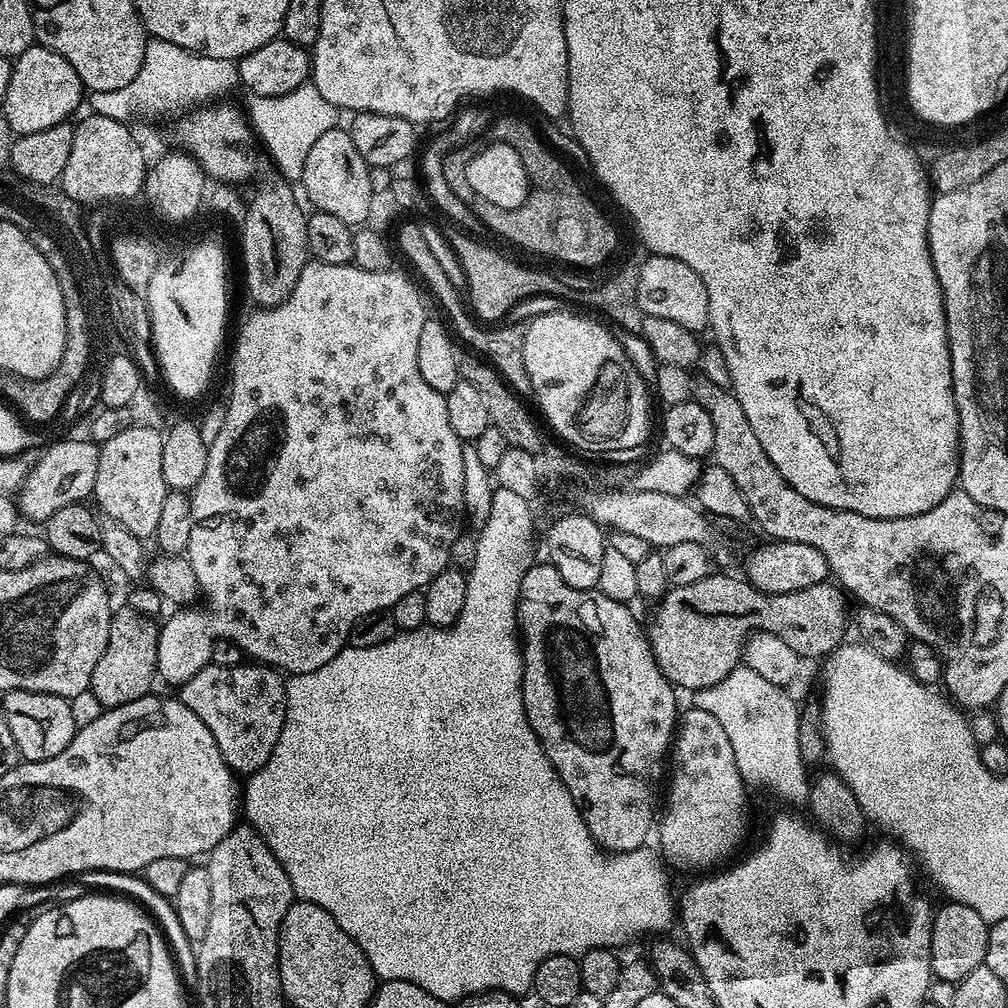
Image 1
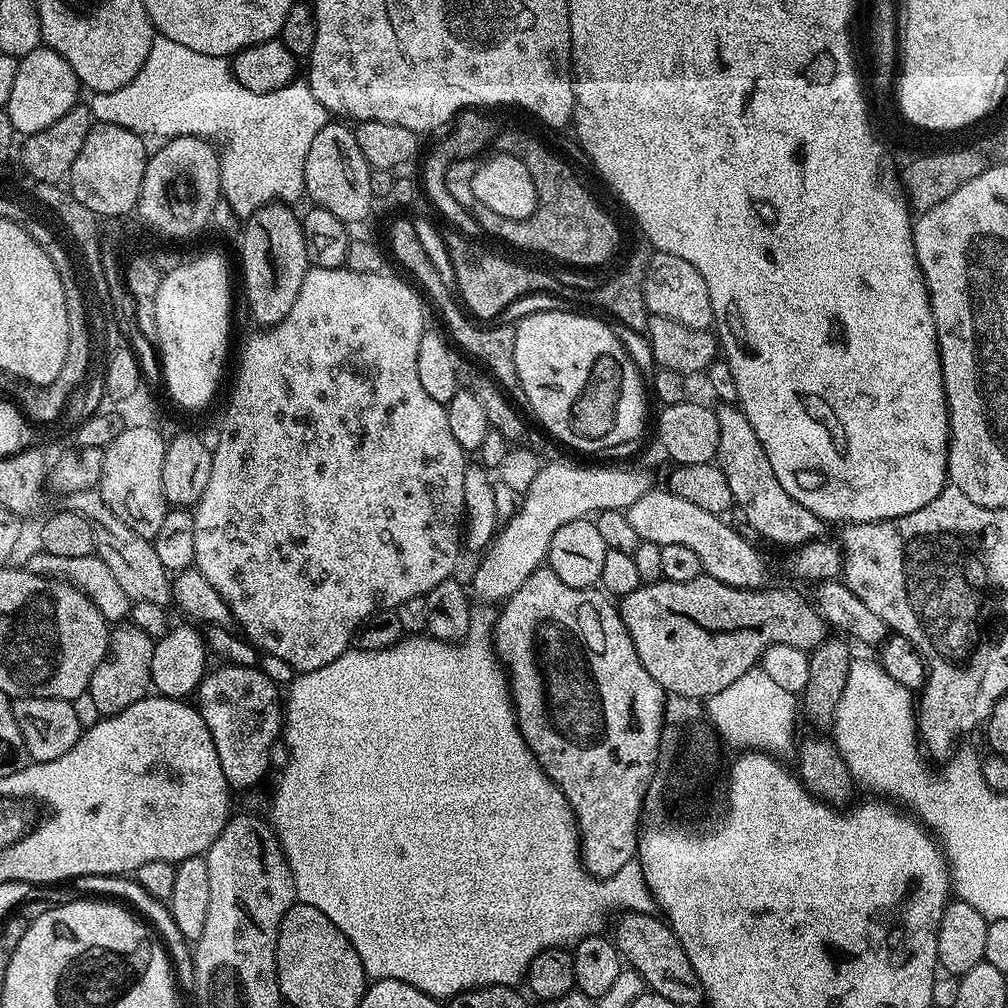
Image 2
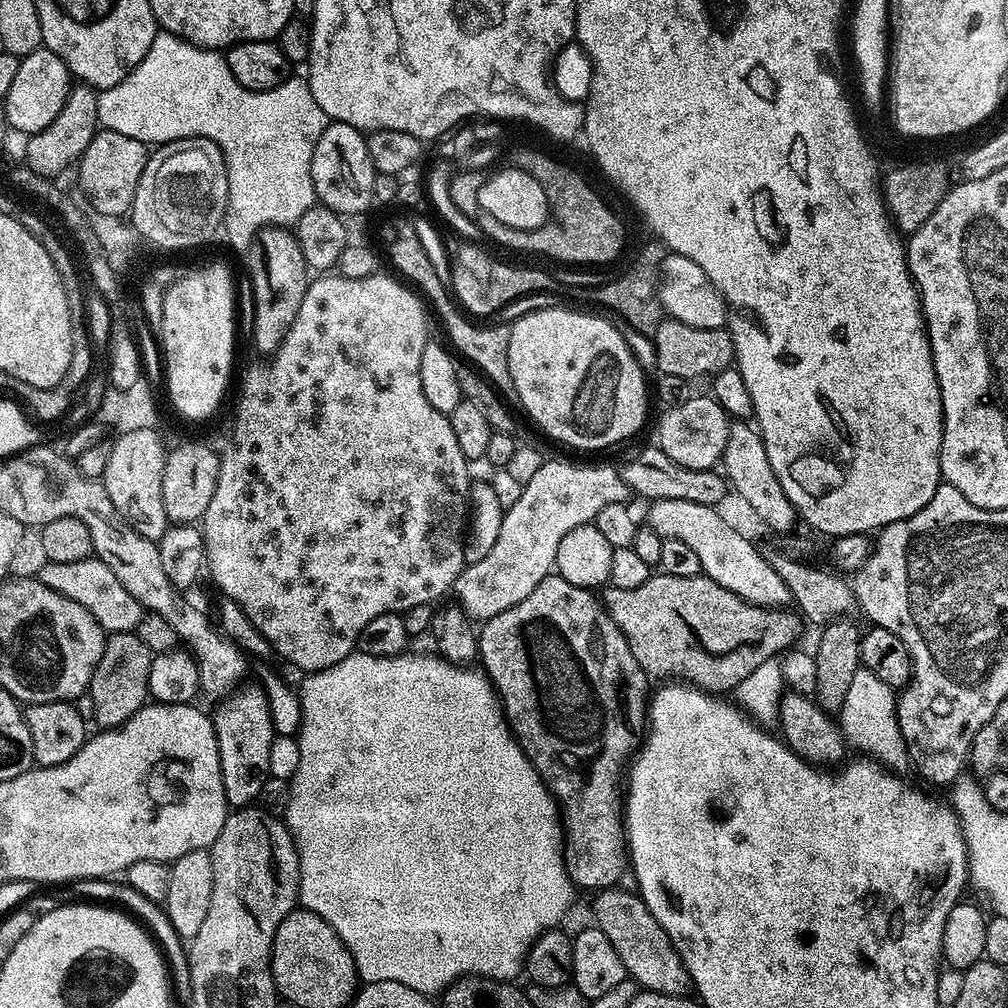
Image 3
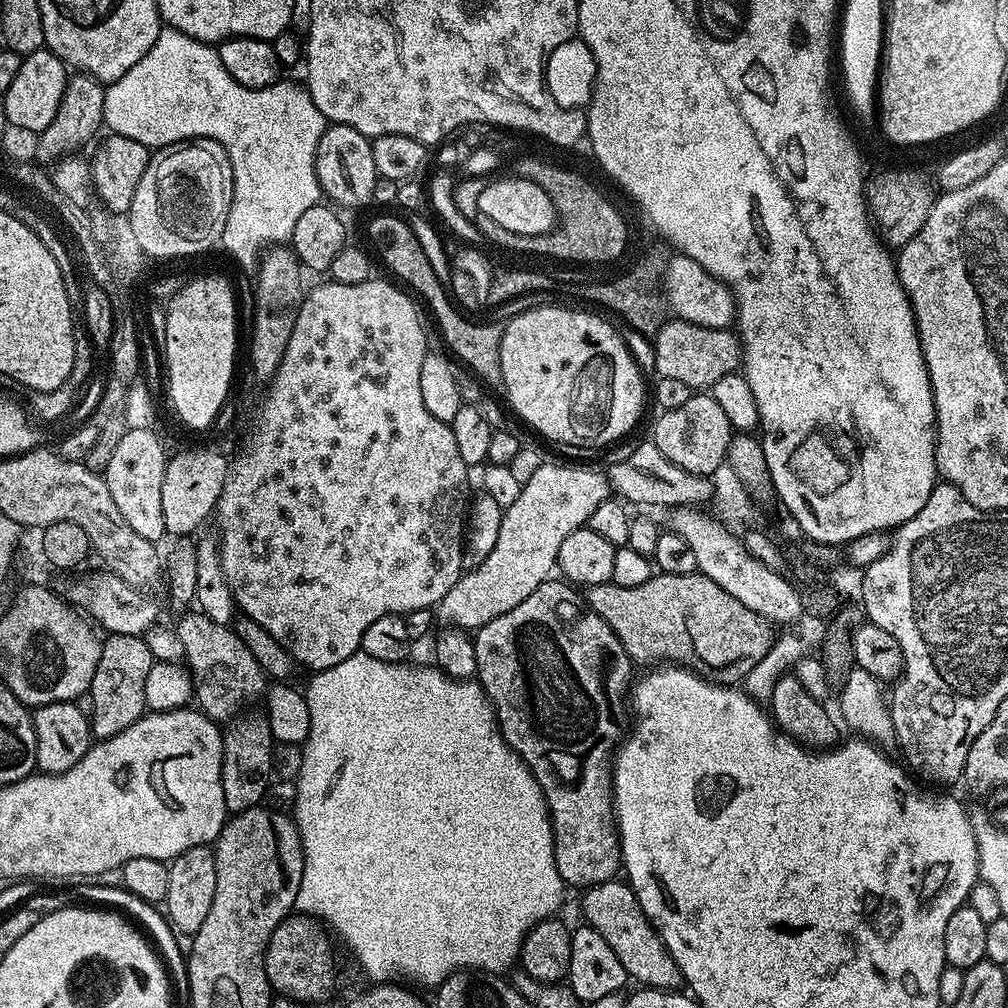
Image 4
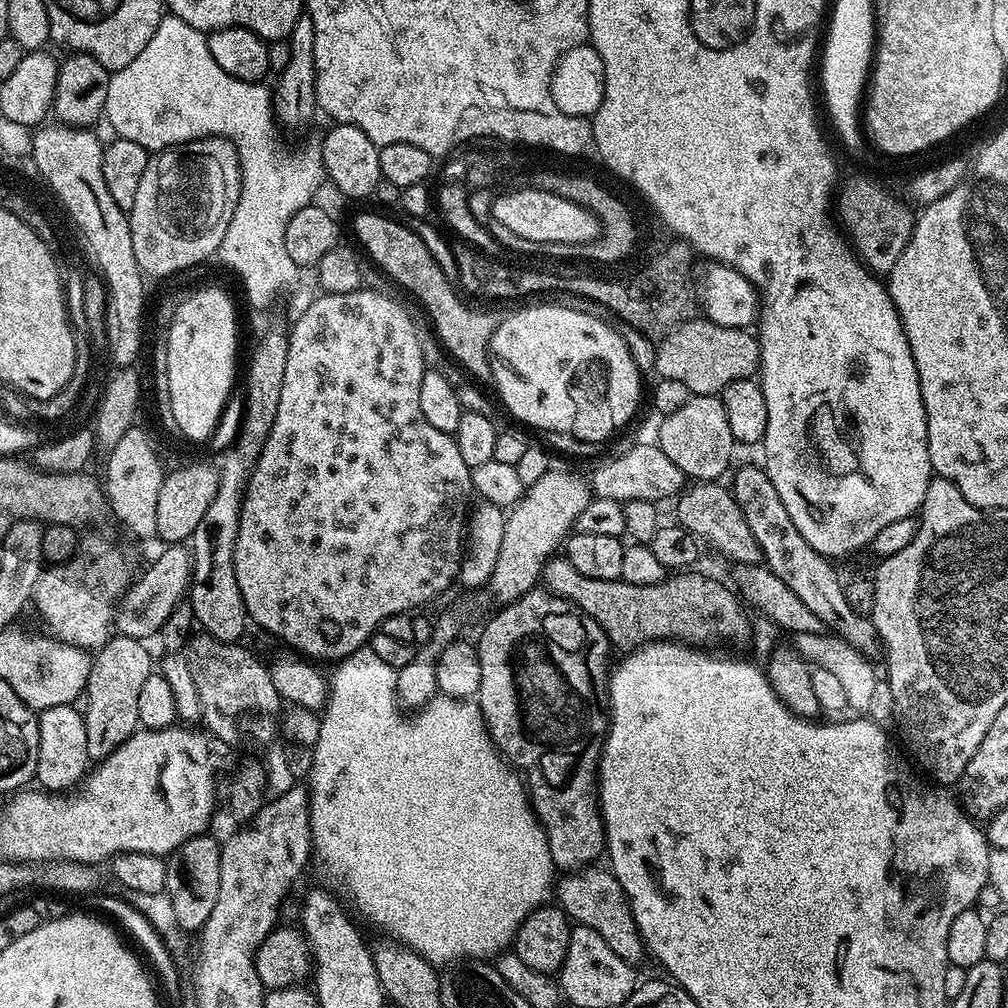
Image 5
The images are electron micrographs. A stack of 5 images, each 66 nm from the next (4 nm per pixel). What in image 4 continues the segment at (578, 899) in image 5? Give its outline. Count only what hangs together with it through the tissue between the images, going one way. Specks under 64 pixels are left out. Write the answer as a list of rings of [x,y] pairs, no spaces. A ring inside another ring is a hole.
[[[613,878],[601,884],[593,884],[583,889],[582,896],[584,896],[584,901],[581,902],[580,908],[584,911],[583,923],[592,927],[598,934],[602,934],[602,938],[606,938],[610,950],[614,950],[614,954],[618,954],[618,962],[622,962],[622,966],[633,981],[637,980],[637,985],[646,988],[676,990],[684,984],[684,976],[678,970],[678,962],[674,962],[674,958],[666,950],[660,933],[652,927],[652,923],[640,909],[638,898],[627,882],[620,878]]]

